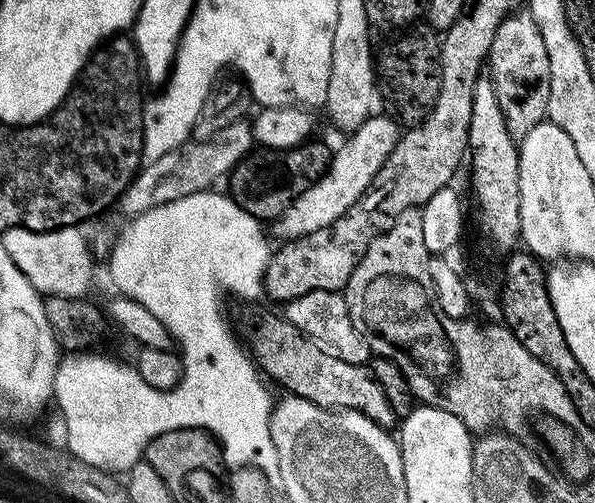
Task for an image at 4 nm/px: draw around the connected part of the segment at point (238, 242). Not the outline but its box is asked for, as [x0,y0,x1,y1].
[53,193,279,472]

